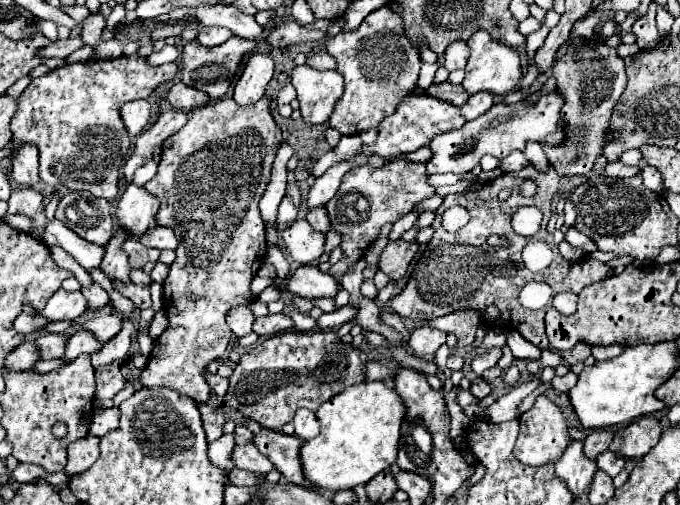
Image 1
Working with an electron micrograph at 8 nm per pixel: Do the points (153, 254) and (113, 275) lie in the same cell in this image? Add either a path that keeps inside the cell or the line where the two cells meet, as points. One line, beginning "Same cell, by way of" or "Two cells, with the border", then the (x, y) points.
Two cells, with the border (129, 237), (123, 243), (122, 249), (128, 255), (128, 260), (131, 269)

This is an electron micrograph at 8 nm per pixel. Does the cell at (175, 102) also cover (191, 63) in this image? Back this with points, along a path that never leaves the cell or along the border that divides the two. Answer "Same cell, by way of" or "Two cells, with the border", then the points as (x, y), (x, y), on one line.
Two cells, with the border (178, 80), (182, 81), (184, 84), (186, 84), (186, 86), (200, 89), (202, 92), (205, 92), (209, 97), (213, 99)

